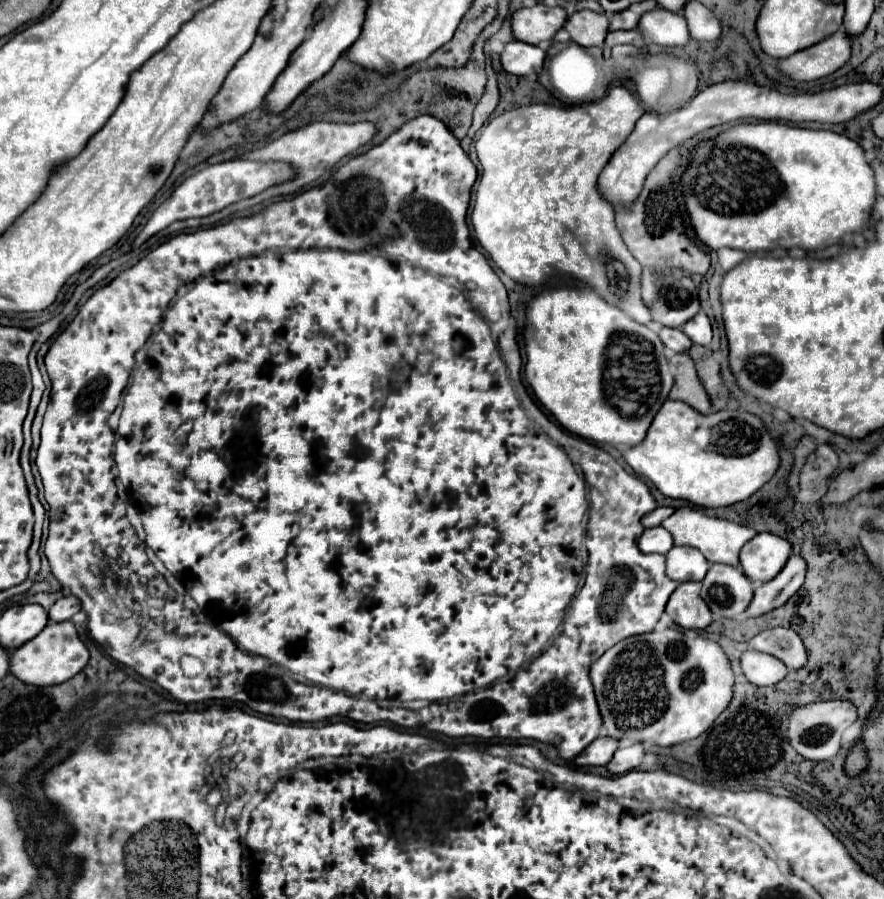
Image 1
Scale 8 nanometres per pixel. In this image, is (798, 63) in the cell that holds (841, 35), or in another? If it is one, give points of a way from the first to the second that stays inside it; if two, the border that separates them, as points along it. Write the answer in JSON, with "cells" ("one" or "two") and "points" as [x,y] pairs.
{"cells":"one","points":[[819,51]]}

